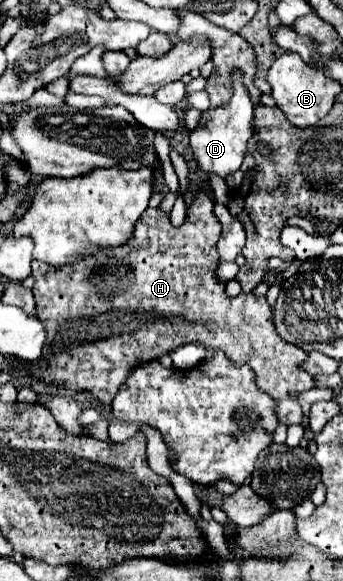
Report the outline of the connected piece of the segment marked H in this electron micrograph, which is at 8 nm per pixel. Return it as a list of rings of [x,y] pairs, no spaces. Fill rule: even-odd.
[[[199,189],[195,191],[195,203],[189,207],[187,211],[187,219],[185,223],[175,229],[169,221],[169,215],[167,213],[161,213],[159,209],[147,209],[143,213],[143,217],[139,219],[137,223],[137,229],[135,229],[135,235],[131,237],[129,243],[121,245],[121,247],[109,247],[109,249],[97,249],[91,257],[83,257],[79,259],[77,263],[73,265],[65,265],[65,267],[51,267],[47,263],[39,263],[39,261],[33,261],[33,277],[35,277],[35,289],[33,289],[33,295],[35,295],[35,303],[37,303],[37,317],[43,321],[45,329],[47,329],[47,343],[45,343],[45,357],[43,361],[35,363],[33,365],[33,377],[39,379],[39,381],[45,381],[45,383],[61,383],[65,385],[65,389],[73,389],[73,391],[91,391],[103,405],[109,405],[113,401],[113,397],[117,395],[121,383],[127,379],[127,375],[139,367],[141,363],[147,363],[147,361],[153,361],[153,359],[159,359],[161,355],[165,353],[171,353],[175,351],[177,347],[181,347],[181,333],[209,333],[207,337],[207,347],[209,349],[215,349],[215,351],[223,351],[227,357],[231,357],[233,363],[237,365],[251,365],[251,369],[257,373],[257,385],[261,391],[269,393],[275,401],[277,401],[277,417],[279,417],[279,423],[287,423],[287,425],[293,425],[293,423],[301,423],[303,419],[303,413],[301,413],[301,405],[295,401],[295,395],[301,393],[301,391],[307,391],[311,387],[315,387],[315,381],[309,373],[301,371],[299,365],[307,359],[307,353],[287,341],[283,341],[277,331],[275,331],[275,325],[273,325],[273,309],[269,307],[267,299],[265,297],[255,297],[253,293],[249,295],[239,295],[239,297],[227,297],[225,295],[225,283],[217,277],[217,265],[219,265],[219,255],[217,255],[217,241],[219,241],[219,235],[221,235],[221,223],[219,219],[215,217],[213,213],[213,201],[209,199],[209,193],[205,189]]]

